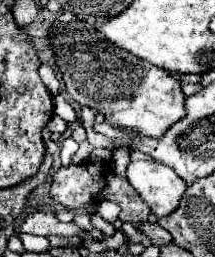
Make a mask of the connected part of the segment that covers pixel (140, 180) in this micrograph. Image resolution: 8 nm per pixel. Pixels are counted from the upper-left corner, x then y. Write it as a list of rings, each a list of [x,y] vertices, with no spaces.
[[[131,161],[127,179],[157,217],[173,213],[187,189],[187,183],[159,161]]]

